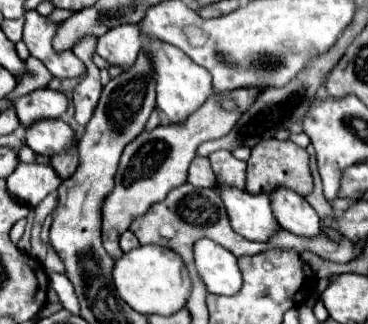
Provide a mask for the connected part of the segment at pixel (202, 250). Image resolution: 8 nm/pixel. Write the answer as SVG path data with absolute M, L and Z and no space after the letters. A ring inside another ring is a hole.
M208 238L194 242L194 264L210 294L234 296L240 290L242 274L236 256L216 242L210 242Z

